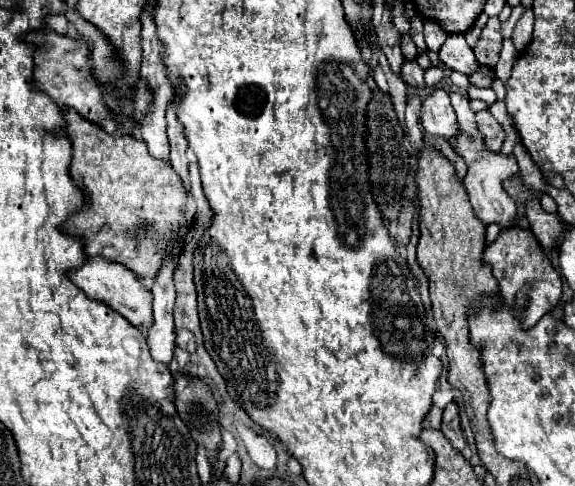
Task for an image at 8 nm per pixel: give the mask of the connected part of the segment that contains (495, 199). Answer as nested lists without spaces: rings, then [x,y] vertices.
[[[451,92],[451,106],[455,108],[457,112],[457,118],[459,118],[459,138],[453,140],[455,144],[455,152],[459,156],[465,158],[469,170],[467,170],[467,176],[463,180],[465,184],[465,190],[469,194],[469,200],[471,200],[471,206],[475,210],[475,216],[485,224],[499,224],[501,228],[507,230],[507,226],[515,226],[515,218],[517,218],[517,208],[515,208],[515,202],[507,196],[507,192],[503,190],[503,180],[517,174],[519,172],[519,166],[515,162],[515,156],[503,155],[503,154],[491,154],[487,148],[481,148],[481,132],[477,130],[477,124],[475,124],[475,112],[469,108],[469,98],[457,94],[457,92]]]

